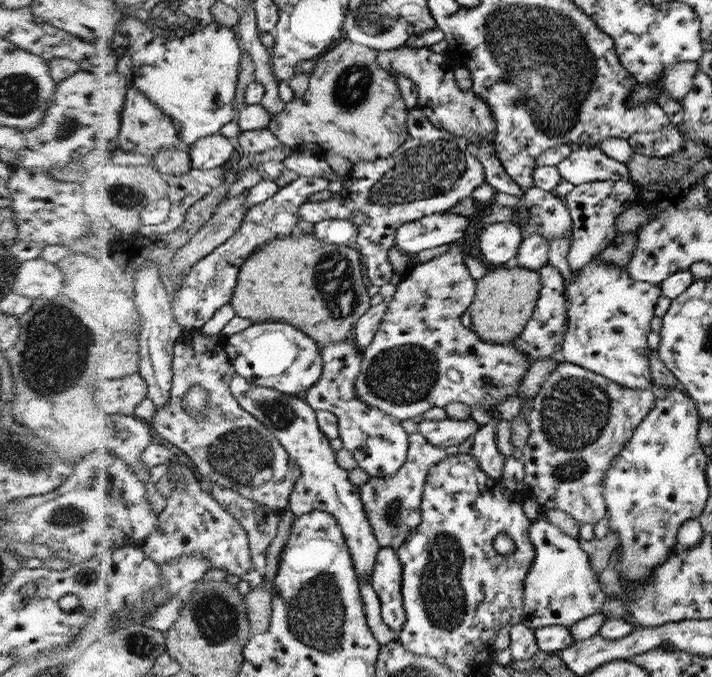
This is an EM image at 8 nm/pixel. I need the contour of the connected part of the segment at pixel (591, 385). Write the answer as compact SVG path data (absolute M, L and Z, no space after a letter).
M558 361L535 396L527 418L531 433L523 448L525 494L538 502L541 510L562 510L582 525L596 525L606 518L607 513L605 498L602 496L606 473L612 461L627 446L633 432L653 410L655 403L656 397L650 389L628 388L581 365Z

